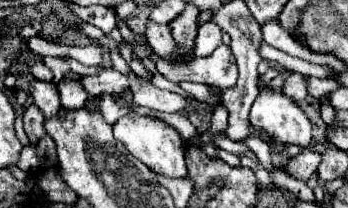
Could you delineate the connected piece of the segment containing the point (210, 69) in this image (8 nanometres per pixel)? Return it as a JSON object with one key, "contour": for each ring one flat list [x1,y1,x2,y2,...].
{"contour":[[220,43,212,55,208,57,194,57,188,64,170,64,156,54,149,55,157,70,172,83,192,81,192,83,206,83,216,85,222,91,236,85,238,69,236,59,228,45]]}

